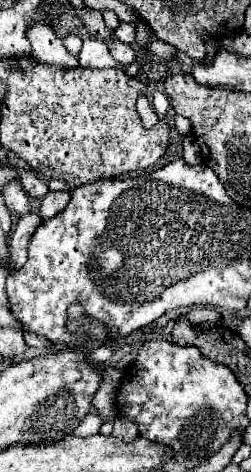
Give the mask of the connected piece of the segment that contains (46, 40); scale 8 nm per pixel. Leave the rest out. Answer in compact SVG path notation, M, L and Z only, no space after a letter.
M37 24L31 26L31 30L27 30L27 36L31 40L31 58L35 58L41 64L47 66L55 66L61 70L67 70L79 66L77 57L71 55L64 47L61 39L59 39L51 24Z

